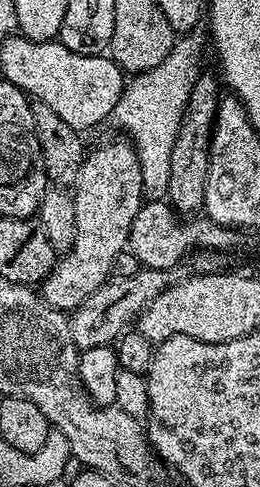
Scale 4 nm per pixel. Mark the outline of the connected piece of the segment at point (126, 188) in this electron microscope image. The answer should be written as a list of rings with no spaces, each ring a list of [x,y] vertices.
[[[130,141],[103,142],[88,153],[79,169],[79,178],[73,187],[77,208],[77,236],[71,249],[56,261],[49,276],[41,283],[43,299],[53,308],[70,312],[107,279],[112,277],[113,260],[128,249],[130,229],[134,217],[145,203],[141,164]]]

